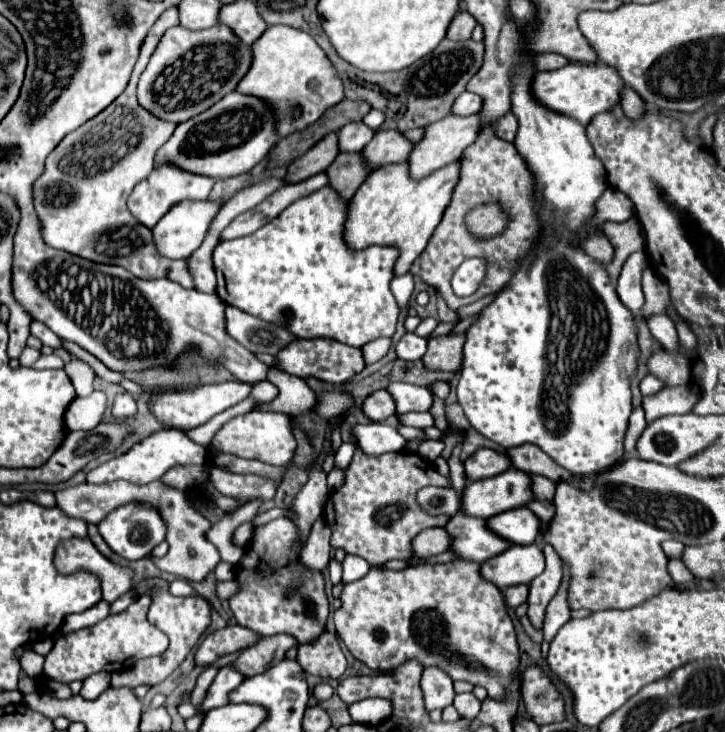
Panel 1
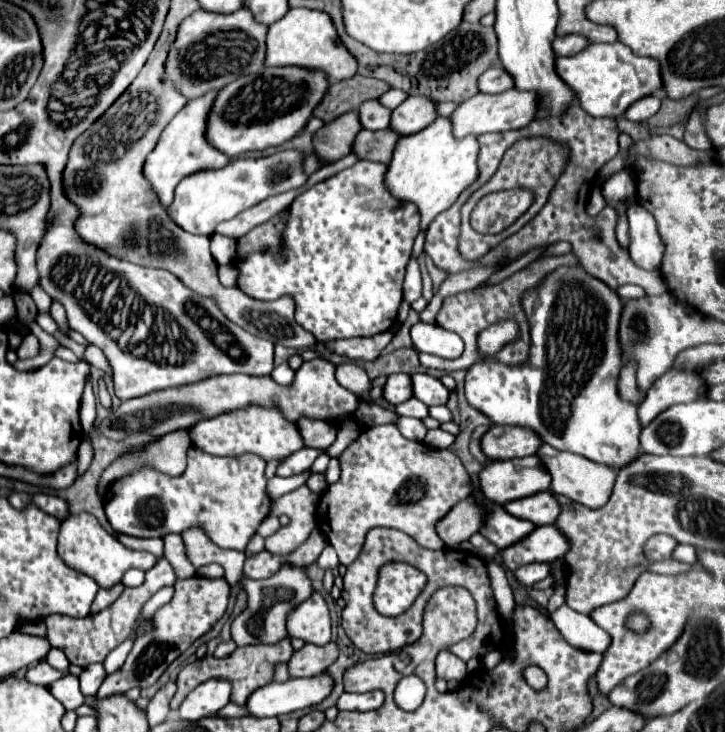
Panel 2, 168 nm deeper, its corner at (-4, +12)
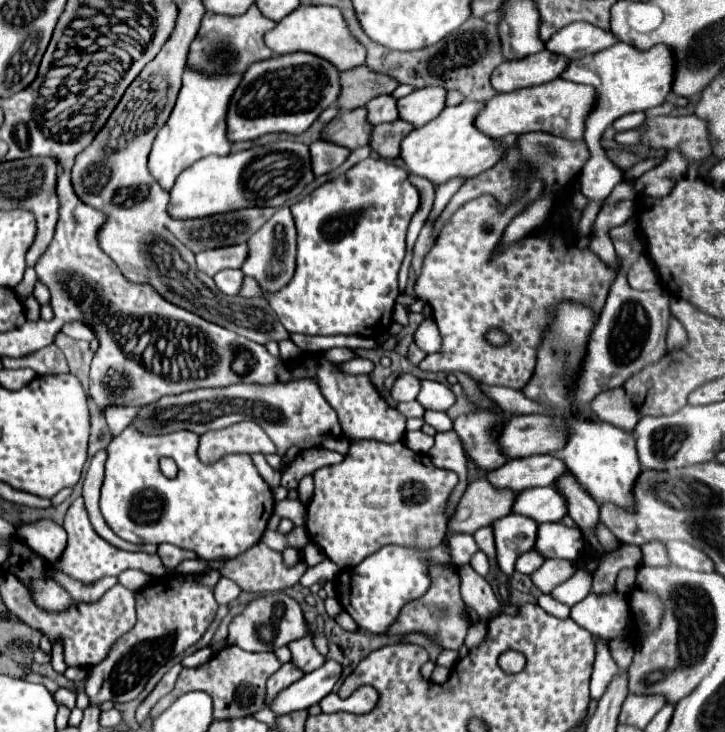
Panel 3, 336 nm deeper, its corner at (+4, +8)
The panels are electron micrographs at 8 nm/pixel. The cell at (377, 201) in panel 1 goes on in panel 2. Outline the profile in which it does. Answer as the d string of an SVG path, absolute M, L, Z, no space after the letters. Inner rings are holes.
M437 118L429 128L417 134L403 136L393 152L393 160L385 172L387 190L395 200L411 202L419 208L421 230L425 230L437 214L447 210L457 196L477 178L477 152L479 144L475 136L463 140L453 138L449 118Z

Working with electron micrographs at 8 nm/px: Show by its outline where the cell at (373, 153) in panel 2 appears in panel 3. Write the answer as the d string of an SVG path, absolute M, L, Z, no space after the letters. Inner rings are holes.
M397 118L395 122L385 122L385 124L379 124L373 128L373 136L371 136L371 148L377 150L377 154L381 158L387 158L387 160L393 160L401 154L401 142L403 138L415 130L409 122Z

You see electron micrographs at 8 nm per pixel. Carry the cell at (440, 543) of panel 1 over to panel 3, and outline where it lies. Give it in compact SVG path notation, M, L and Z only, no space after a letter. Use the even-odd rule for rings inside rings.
M487 478L471 482L449 522L451 532L475 534L479 528L493 524L495 520L511 514L515 492L507 492L491 486Z

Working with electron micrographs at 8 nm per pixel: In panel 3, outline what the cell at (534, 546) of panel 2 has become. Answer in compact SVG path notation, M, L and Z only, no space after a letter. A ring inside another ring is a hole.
M561 522L539 524L535 548L547 558L565 558L573 562L583 550L583 534Z

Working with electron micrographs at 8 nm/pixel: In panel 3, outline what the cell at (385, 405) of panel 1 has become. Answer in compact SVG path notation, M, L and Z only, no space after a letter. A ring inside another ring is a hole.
M401 374L395 384L393 384L393 390L391 390L391 396L397 400L397 402L407 402L407 400L415 400L417 394L419 394L419 388L421 388L421 380L413 374Z

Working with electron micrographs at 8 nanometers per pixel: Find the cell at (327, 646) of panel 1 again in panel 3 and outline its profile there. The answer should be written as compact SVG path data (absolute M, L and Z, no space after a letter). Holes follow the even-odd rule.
M291 662L283 664L269 680L267 680L267 698L265 698L265 706L271 706L271 702L275 700L277 692L281 692L283 688L289 688L293 682L297 682L299 678L303 678L303 672L297 670Z

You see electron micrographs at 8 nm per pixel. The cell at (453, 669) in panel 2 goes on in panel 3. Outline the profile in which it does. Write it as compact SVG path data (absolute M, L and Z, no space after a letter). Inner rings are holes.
M441 650L439 658L437 658L437 664L445 666L445 668L453 668L453 664L457 660L459 660L459 652L455 652L455 650Z

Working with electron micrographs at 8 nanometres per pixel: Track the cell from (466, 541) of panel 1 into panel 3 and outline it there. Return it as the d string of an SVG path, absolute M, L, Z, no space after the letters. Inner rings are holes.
M509 514L493 524L497 562L503 574L511 576L517 556L535 546L537 526L539 524L535 524L535 520L519 514Z

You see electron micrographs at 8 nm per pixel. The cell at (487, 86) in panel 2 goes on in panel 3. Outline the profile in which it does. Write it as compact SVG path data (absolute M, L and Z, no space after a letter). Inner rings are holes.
M543 50L535 56L527 56L527 60L505 60L491 74L491 84L497 88L497 92L513 92L523 86L539 86L557 80L567 66L569 60L565 56Z

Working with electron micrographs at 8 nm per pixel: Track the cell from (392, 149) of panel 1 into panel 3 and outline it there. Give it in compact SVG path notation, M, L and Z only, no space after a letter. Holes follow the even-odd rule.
M419 88L397 102L399 118L409 120L415 128L433 120L445 108L445 88Z

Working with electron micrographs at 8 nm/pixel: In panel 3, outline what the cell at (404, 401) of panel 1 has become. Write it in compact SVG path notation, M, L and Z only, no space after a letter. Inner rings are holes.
M433 380L421 382L421 392L417 400L423 404L425 410L449 410L455 404L453 392L445 384Z

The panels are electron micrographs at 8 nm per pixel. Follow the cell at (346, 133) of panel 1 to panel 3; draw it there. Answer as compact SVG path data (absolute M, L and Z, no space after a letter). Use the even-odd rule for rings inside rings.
M383 94L383 96L377 96L375 100L371 100L371 104L367 104L367 110L369 110L369 116L367 120L377 126L377 124L383 124L383 122L393 122L399 118L399 110L397 110L397 100L389 94Z

